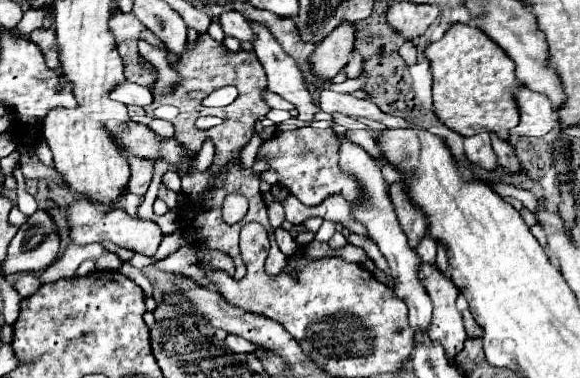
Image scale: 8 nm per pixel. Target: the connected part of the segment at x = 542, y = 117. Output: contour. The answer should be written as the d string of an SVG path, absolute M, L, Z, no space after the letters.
M527 87L517 93L517 105L521 121L517 127L509 131L511 137L545 137L553 127L557 127L557 117L551 107L551 101L535 91L529 91Z

